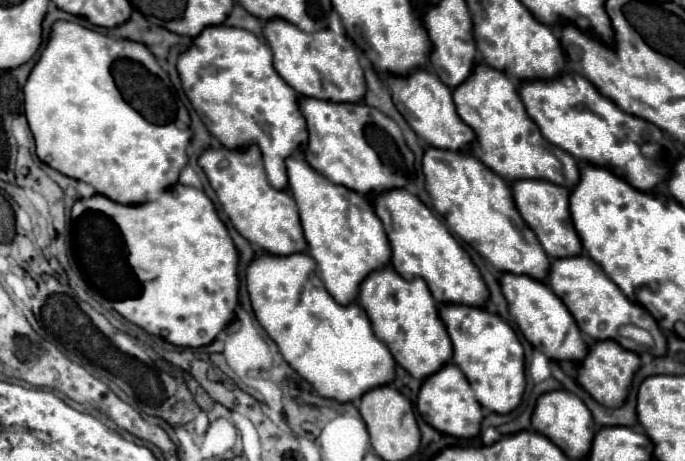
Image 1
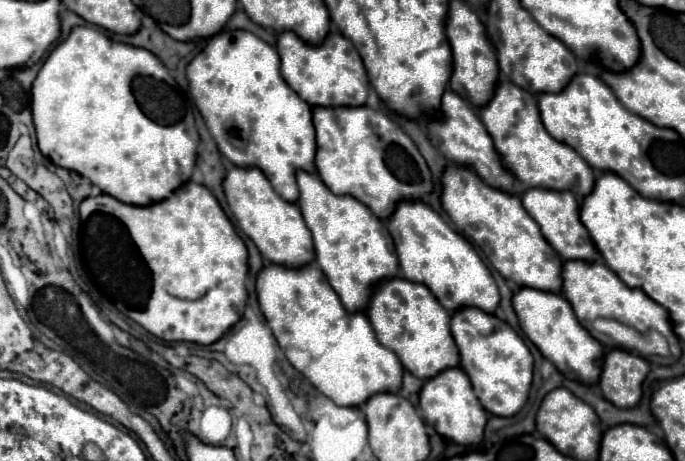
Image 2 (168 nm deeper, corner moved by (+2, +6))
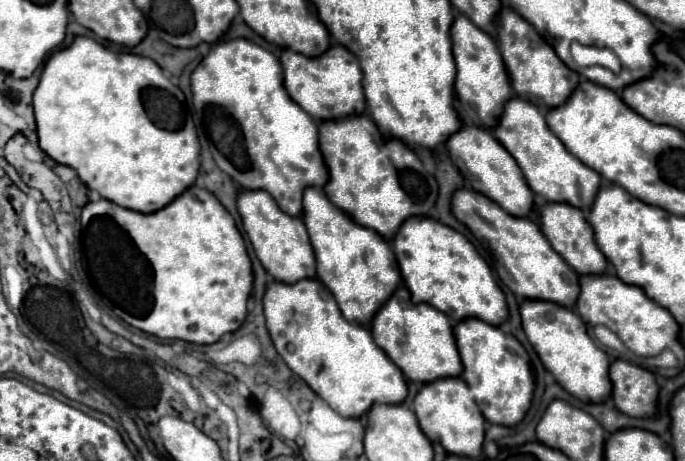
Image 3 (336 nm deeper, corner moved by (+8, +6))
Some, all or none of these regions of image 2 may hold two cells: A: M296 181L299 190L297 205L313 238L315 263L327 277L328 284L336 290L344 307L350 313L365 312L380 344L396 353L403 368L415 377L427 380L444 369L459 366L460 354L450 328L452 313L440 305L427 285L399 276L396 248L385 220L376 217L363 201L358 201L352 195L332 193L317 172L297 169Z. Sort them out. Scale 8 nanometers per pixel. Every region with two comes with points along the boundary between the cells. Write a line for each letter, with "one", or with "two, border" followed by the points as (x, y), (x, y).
A: two, border (398, 276), (382, 278), (371, 289), (365, 311)

